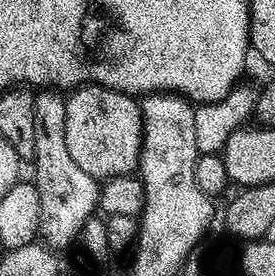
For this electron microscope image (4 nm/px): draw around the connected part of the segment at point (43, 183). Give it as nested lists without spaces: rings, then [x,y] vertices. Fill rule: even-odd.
[[[43,89],[35,95],[33,126],[35,154],[33,182],[41,204],[38,238],[52,249],[63,249],[78,240],[87,221],[96,214],[99,205],[100,180],[89,177],[69,154],[65,142],[67,100],[58,90]]]

